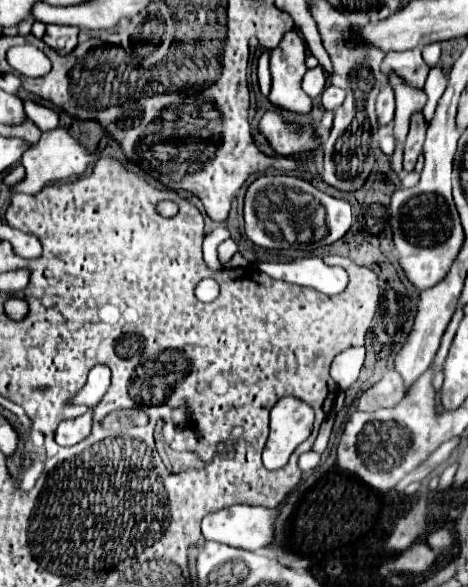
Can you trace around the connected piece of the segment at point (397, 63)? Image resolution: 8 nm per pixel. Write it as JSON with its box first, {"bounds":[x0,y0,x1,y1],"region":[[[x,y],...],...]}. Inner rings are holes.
{"bounds":[383,50,427,86],"region":[[[405,50],[403,54],[391,54],[387,52],[383,58],[383,64],[387,68],[393,68],[399,76],[403,76],[413,86],[423,86],[427,78],[427,64],[421,58],[421,50]]]}

